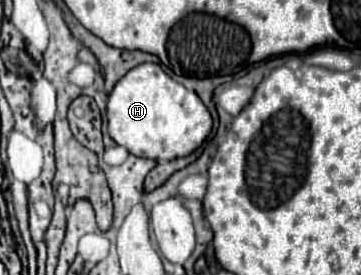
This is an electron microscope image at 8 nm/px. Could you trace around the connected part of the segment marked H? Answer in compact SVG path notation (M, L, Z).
M157 63L133 67L109 93L107 119L111 139L135 157L171 161L197 151L213 129L213 119L195 91L173 81Z

